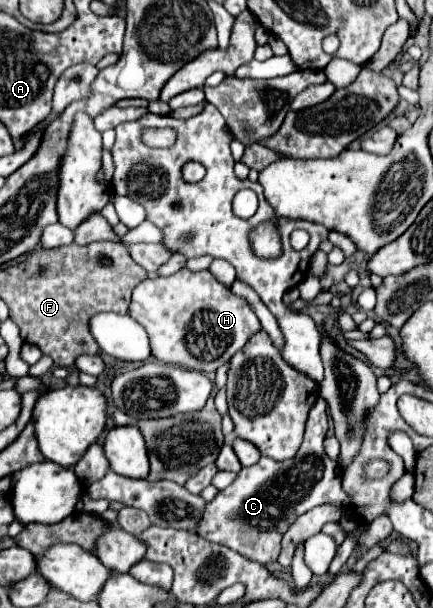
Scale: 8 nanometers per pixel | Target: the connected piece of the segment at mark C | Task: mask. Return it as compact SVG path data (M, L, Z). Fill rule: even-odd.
M317 398L309 412L305 438L299 452L285 462L275 462L273 458L263 456L255 466L243 468L237 480L207 504L197 534L209 542L229 546L231 550L237 550L255 562L271 564L279 556L281 536L297 516L319 504L351 504L349 496L341 488L339 464L331 460L323 450L327 428L327 402Z

